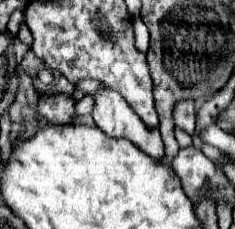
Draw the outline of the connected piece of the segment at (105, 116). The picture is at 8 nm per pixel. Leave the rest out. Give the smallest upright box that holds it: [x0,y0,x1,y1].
[93,85,163,159]

